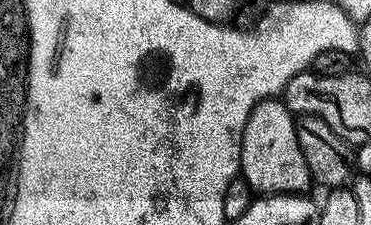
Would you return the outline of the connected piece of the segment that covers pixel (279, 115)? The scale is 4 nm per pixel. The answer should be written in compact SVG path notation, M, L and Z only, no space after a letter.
M273 97L270 99L263 99L255 109L250 113L250 117L246 121L246 129L242 137L242 153L240 154L240 175L248 182L253 192L263 193L265 196L269 195L299 195L307 192L308 186L313 186L314 180L310 169L306 165L306 157L302 157L302 145L298 145L298 133L296 132L296 119L291 111L288 110L287 105L284 104L279 98Z

